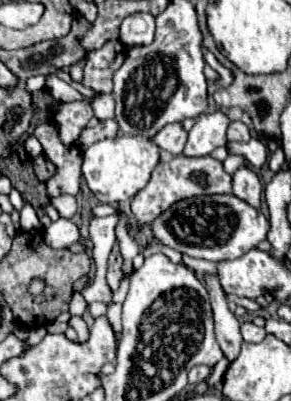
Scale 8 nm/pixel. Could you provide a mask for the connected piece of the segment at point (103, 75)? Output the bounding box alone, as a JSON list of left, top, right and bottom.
[83,41,125,93]

